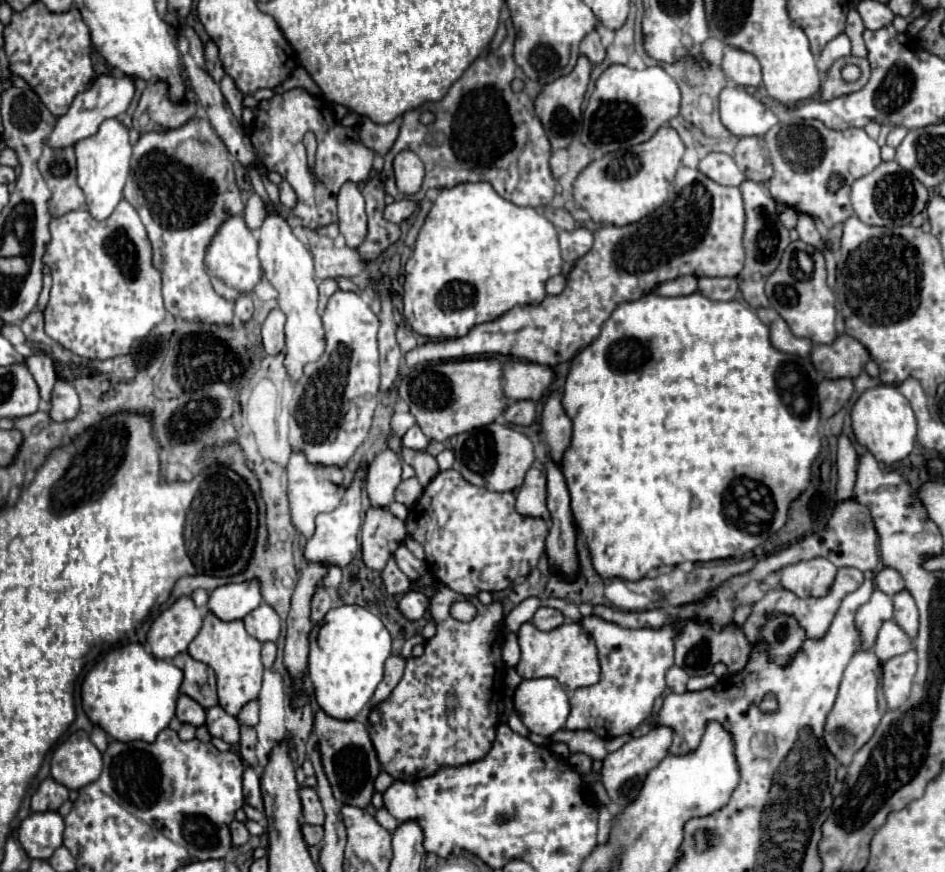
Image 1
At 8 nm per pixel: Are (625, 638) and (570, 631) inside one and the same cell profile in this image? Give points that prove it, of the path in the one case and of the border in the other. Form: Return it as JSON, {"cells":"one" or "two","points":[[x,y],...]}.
{"cells":"two","points":[[574,691],[576,689],[597,685],[601,675],[601,667],[599,664],[599,657],[594,638],[584,629],[584,627],[580,625],[580,622]]}

